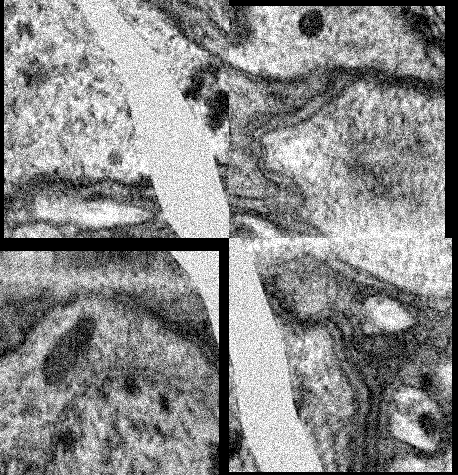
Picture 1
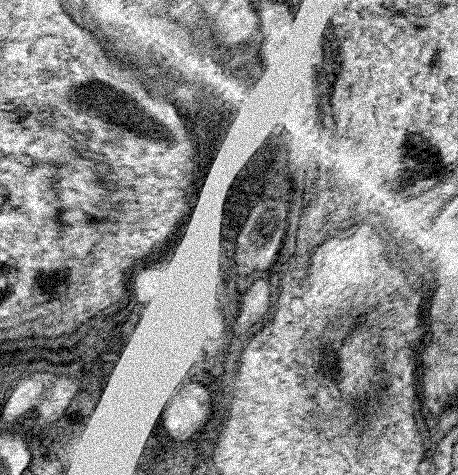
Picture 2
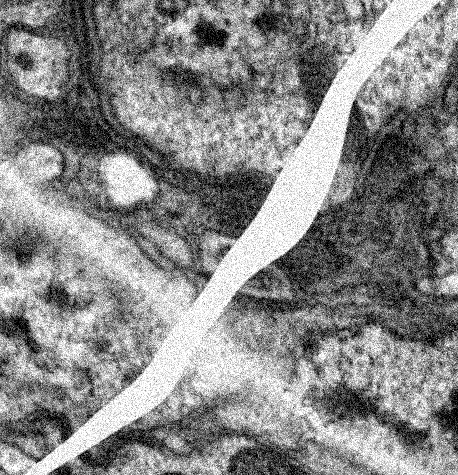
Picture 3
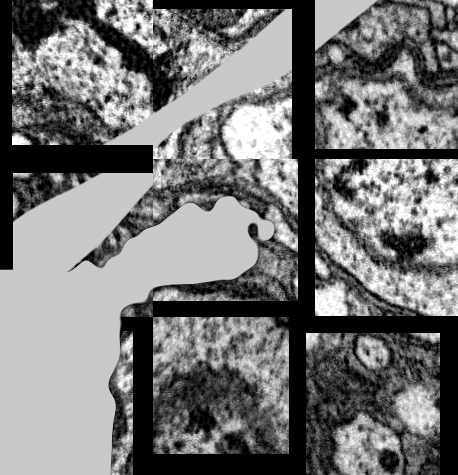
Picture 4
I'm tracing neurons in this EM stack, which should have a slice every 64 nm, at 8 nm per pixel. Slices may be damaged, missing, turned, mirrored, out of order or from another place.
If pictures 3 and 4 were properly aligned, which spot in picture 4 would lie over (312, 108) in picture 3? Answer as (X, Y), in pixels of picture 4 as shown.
(116, 382)

